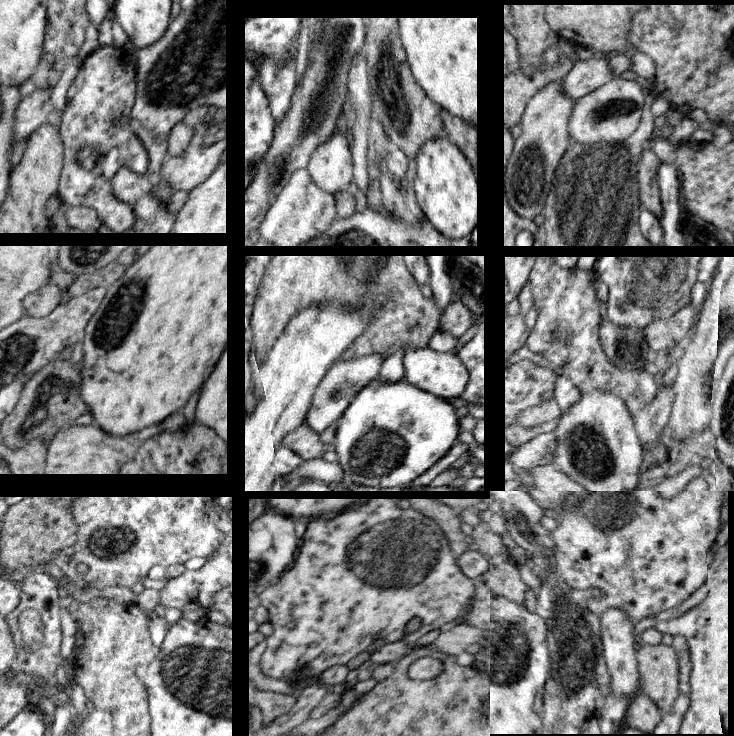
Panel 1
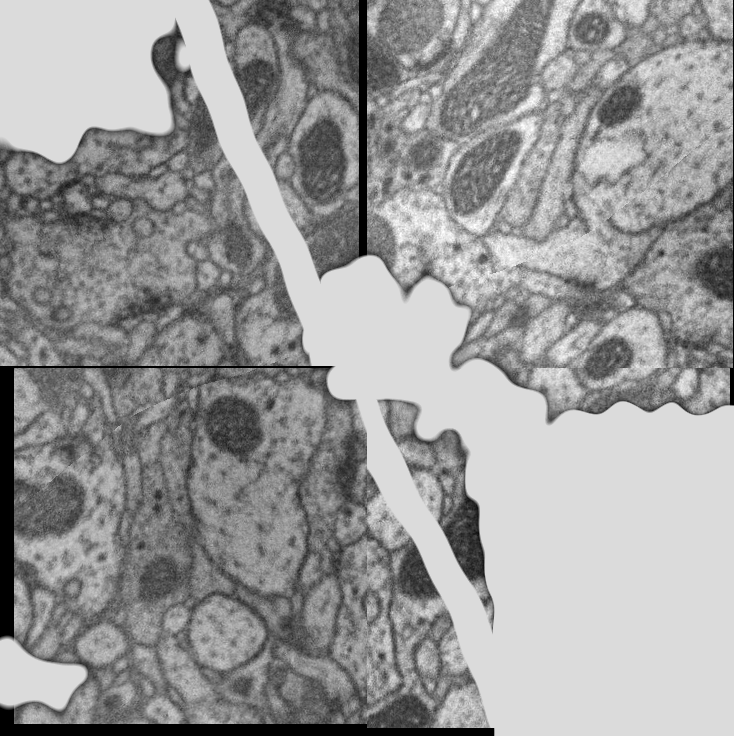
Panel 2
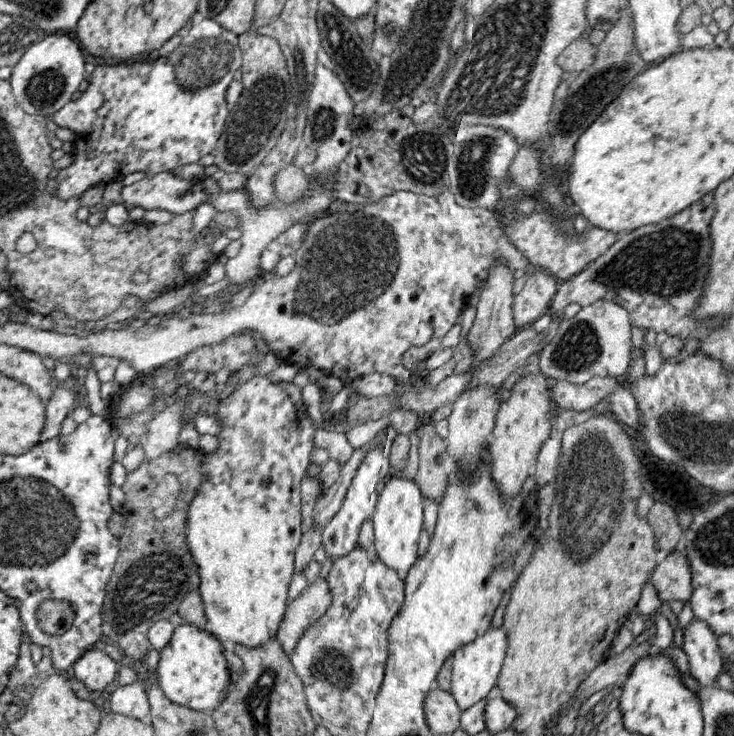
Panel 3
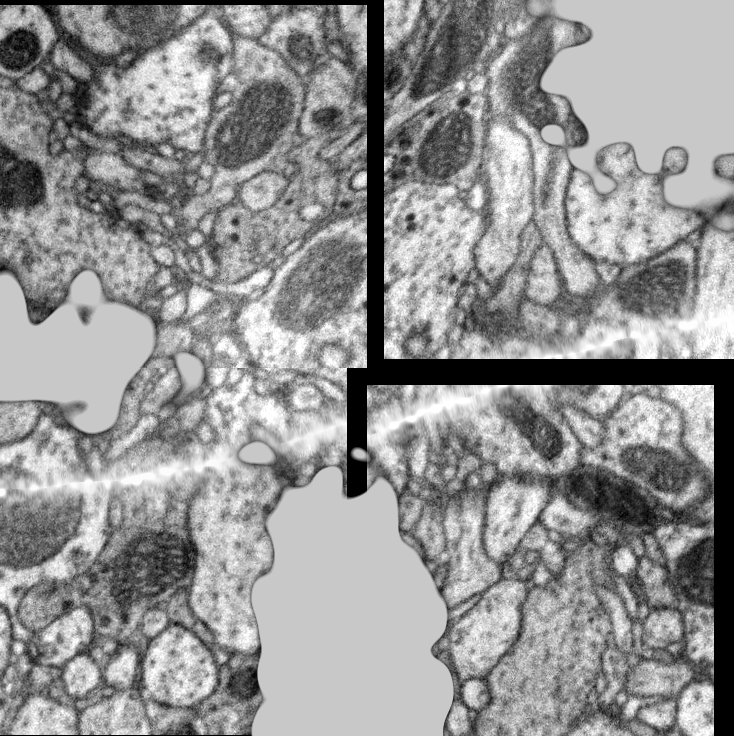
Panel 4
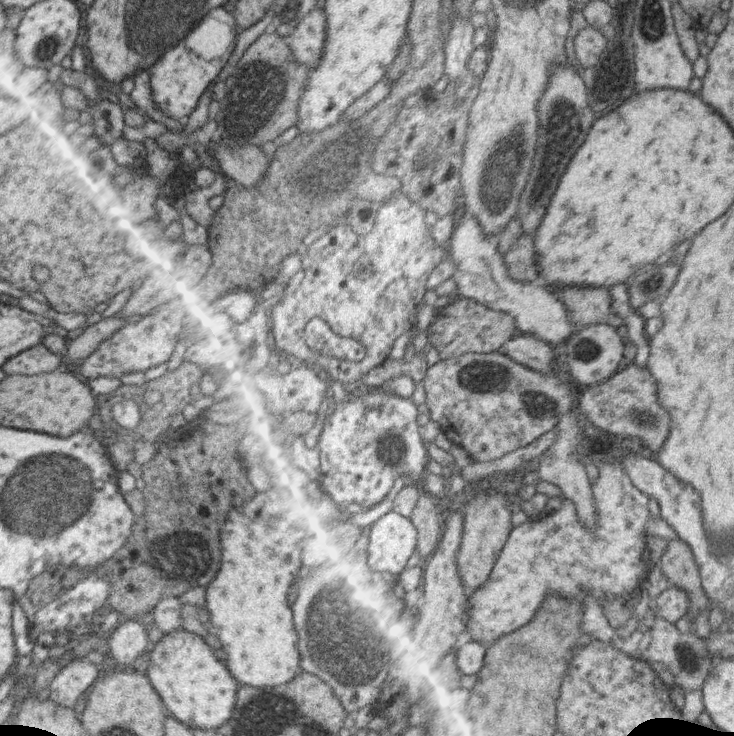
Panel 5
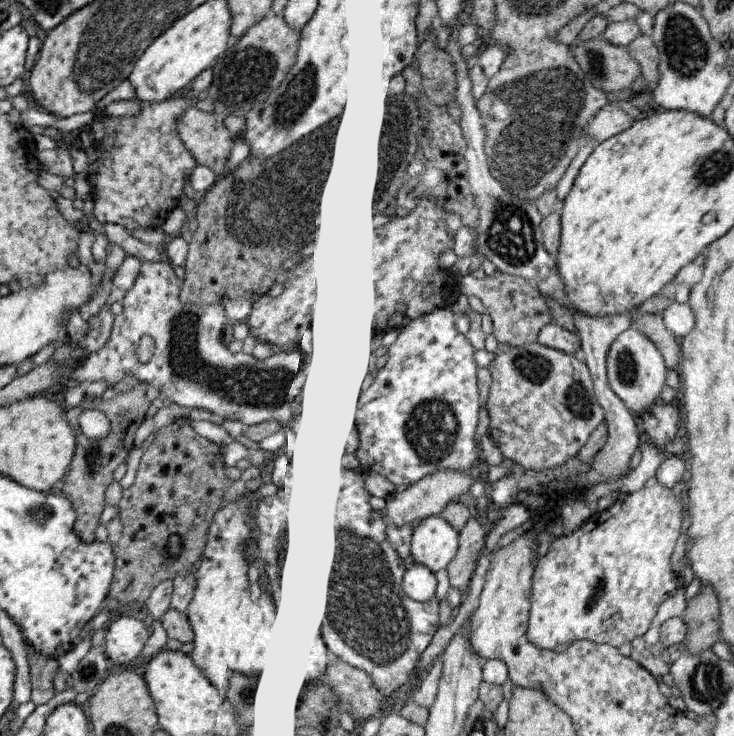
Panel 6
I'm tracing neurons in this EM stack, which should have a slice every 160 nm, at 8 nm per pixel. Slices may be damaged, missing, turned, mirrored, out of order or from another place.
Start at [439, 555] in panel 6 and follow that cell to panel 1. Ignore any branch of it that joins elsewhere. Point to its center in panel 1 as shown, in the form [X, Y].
[143, 9]

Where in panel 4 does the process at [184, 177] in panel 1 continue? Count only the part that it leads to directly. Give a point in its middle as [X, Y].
[479, 639]

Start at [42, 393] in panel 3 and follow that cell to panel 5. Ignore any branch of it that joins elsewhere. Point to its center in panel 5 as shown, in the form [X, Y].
[36, 361]

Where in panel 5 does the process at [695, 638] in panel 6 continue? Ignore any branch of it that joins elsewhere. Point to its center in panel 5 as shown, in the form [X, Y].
[678, 566]

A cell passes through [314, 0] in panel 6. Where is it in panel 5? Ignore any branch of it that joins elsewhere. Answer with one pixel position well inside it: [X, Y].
[307, 42]

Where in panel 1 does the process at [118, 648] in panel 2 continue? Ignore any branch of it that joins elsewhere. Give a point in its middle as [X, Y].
[331, 166]

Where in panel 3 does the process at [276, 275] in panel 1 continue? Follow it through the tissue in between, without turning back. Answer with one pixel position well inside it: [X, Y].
[564, 614]

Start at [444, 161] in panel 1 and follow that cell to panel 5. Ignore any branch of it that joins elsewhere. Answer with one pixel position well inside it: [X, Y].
[194, 685]

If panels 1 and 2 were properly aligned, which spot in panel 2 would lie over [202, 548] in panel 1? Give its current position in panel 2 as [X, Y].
[201, 293]

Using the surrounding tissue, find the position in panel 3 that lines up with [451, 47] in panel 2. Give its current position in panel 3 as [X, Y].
[438, 57]

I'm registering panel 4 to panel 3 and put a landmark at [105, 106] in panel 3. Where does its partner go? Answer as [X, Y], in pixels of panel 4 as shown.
[81, 71]

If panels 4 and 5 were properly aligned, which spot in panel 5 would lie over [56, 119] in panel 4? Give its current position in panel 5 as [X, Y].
[73, 113]

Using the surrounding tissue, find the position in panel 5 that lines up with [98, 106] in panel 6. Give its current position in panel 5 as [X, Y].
[135, 95]

